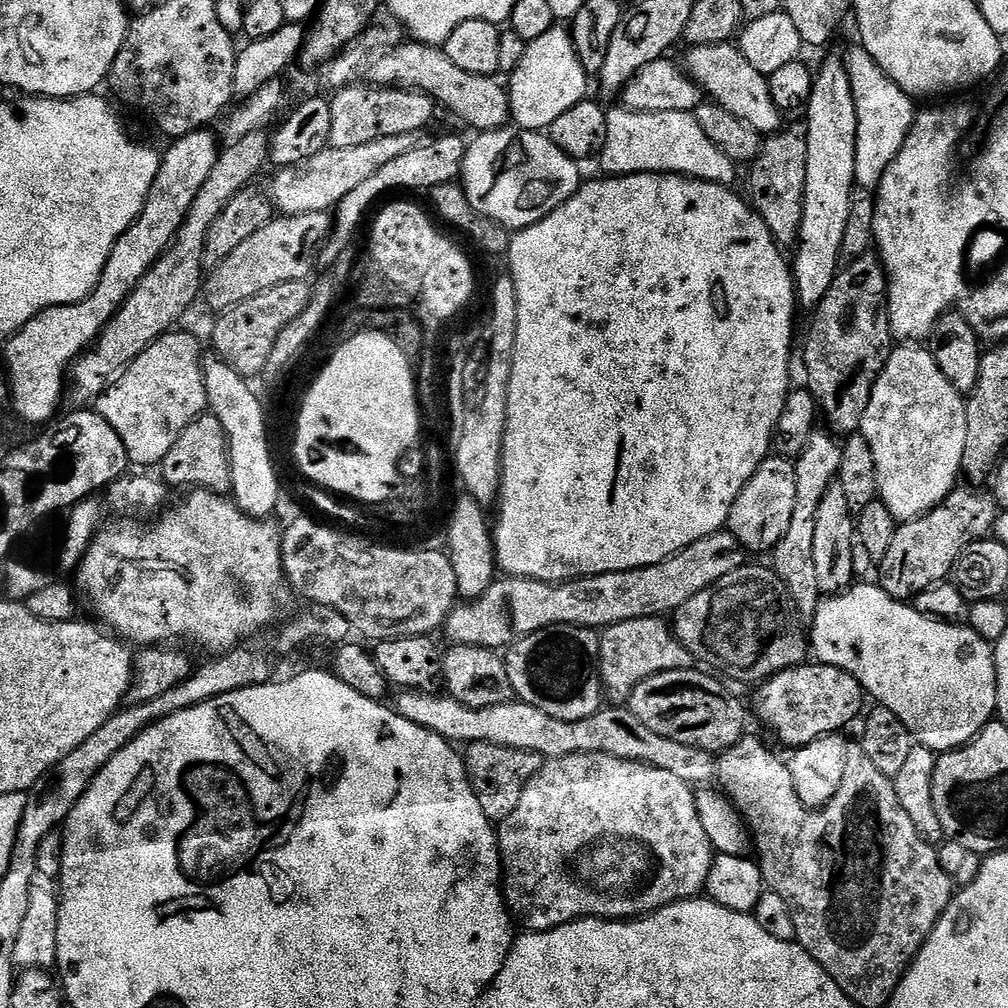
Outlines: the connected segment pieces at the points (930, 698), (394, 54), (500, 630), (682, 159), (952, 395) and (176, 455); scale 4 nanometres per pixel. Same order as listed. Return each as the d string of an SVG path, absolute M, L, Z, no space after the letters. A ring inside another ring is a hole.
M872 583L873 585L859 584L849 588L847 592L841 592L838 596L821 599L820 604L816 607L816 614L810 620L810 648L814 656L816 652L815 659L819 663L829 664L838 670L849 672L864 687L865 693L871 699L872 696L876 699L875 703L879 707L898 714L902 726L906 726L906 730L910 730L913 741L919 747L928 748L939 754L950 752L953 748L962 748L965 744L971 744L977 734L996 716L996 657L993 645L989 641L983 640L973 628L963 624L944 624L940 620L931 620L928 616L918 614L911 603L895 600L893 596L886 594L883 588L875 583Z
M402 42L378 57L366 76L381 88L403 88L405 92L423 92L425 96L431 96L441 109L449 108L462 123L476 128L477 133L503 128L510 120L507 87L491 76L461 70L455 62L450 62L443 47L434 44Z
M721 530L654 566L642 566L638 570L584 576L580 580L565 580L563 584L505 575L496 578L479 599L457 603L448 616L444 634L452 644L504 650L538 630L559 624L603 630L634 618L664 618L690 602L694 594L702 594L702 590L726 578L726 574L734 574L734 570L745 564L746 553L738 538L734 538L732 532Z
M617 106L607 109L606 146L600 151L598 163L605 177L633 176L643 172L658 172L670 176L687 176L690 180L705 180L715 184L735 185L737 161L731 160L698 126L690 112L646 114L631 112Z
M912 342L893 347L882 374L872 387L870 406L866 406L859 435L870 442L870 451L874 453L874 470L878 470L880 491L878 499L888 507L897 522L926 515L943 504L944 499L957 488L966 450L967 409L965 397L954 390L950 382L946 382L946 374L938 370L936 357L927 347L917 346Z
M205 414L190 422L190 426L182 430L178 442L174 442L170 454L166 454L162 471L164 483L172 490L204 488L208 492L231 493L232 467L228 457L228 435L224 433L224 427L218 417Z

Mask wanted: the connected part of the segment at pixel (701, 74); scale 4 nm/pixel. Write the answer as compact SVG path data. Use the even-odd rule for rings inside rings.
M735 43L715 44L714 46L689 47L686 71L705 93L708 92L713 101L721 104L734 118L738 118L746 126L761 134L775 134L781 131L782 113L774 106L774 98L770 98L768 77L762 75L742 55Z

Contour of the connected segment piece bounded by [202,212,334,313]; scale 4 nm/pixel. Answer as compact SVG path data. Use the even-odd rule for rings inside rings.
M315 212L301 216L277 215L254 238L246 238L226 262L211 269L202 292L208 295L208 304L216 308L217 313L246 302L246 298L254 298L254 294L262 294L262 290L270 290L270 286L278 286L291 280L308 280L312 267L317 267L318 253L327 241L334 220L329 213Z

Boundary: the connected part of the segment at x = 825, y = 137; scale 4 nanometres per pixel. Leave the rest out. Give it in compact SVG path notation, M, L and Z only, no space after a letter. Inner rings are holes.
M832 56L820 72L815 73L812 93L806 105L808 129L808 157L806 158L806 190L804 191L804 217L800 239L795 245L796 261L790 267L796 282L796 298L801 309L815 310L822 302L826 290L834 282L842 264L842 238L850 218L852 189L857 187L854 158L858 120L854 96L850 90L850 74L843 59Z

